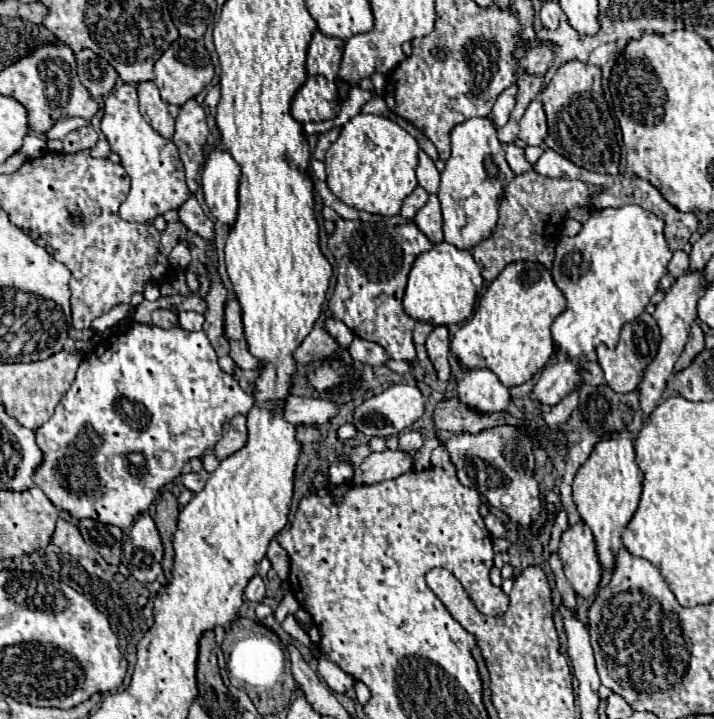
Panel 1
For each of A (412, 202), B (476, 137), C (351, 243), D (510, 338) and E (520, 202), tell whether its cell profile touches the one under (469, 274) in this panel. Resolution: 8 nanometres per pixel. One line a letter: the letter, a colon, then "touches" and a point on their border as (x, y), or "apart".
A: apart
B: touches (456, 246)
C: touches (407, 283)
D: touches (475, 305)
E: touches (479, 266)

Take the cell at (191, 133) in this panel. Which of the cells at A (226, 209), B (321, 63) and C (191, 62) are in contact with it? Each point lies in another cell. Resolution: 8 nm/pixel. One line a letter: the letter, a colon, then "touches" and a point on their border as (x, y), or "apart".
A: touches (203, 163)
B: apart
C: touches (187, 100)

